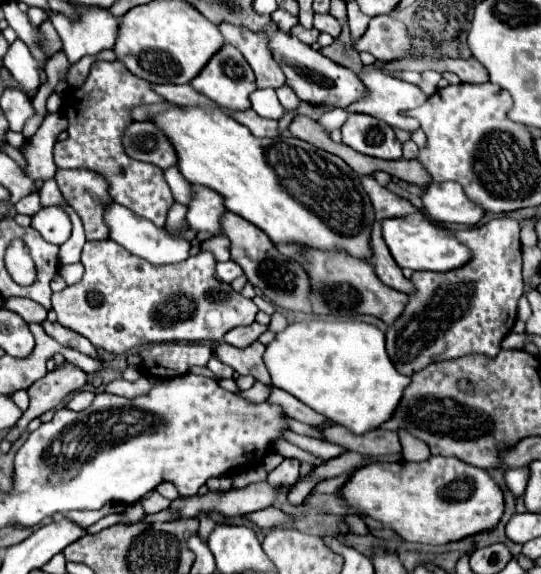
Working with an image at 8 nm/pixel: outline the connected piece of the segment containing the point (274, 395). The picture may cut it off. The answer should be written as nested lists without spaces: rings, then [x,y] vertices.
[[[269,386],[269,398],[267,398],[267,402],[273,402],[273,404],[277,404],[277,406],[281,406],[281,408],[285,408],[283,412],[285,414],[289,414],[291,418],[295,418],[295,420],[299,420],[299,422],[303,422],[303,424],[323,424],[327,418],[323,418],[323,416],[319,416],[319,414],[315,414],[309,406],[305,406],[301,400],[297,400],[295,396],[291,396],[291,394],[287,394],[287,392],[283,392],[283,390],[279,390],[279,388],[275,388],[275,386]]]

